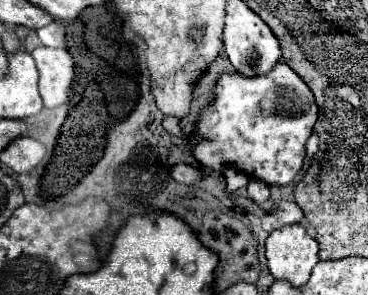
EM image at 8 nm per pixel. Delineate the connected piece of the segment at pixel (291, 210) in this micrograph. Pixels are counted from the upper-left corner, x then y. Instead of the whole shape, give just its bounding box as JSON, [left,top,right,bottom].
[261,201,303,231]

